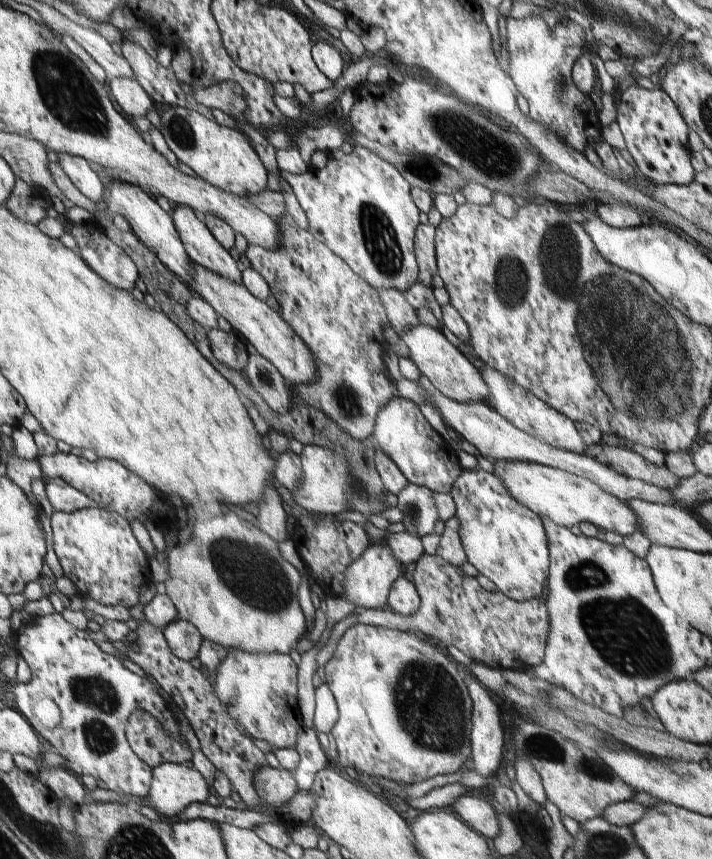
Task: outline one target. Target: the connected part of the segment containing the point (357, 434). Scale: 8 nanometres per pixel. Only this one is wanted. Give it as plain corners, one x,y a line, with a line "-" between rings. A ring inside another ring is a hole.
281,222
277,224
281,226
285,244
279,250
267,250
249,244
245,250
245,258
251,262
251,268
255,268
265,278
269,292
279,302
281,316
303,338
303,342
309,346
309,350
313,350
313,356
317,358
319,382
313,382
309,386
291,384
289,388
293,394
299,394
305,404
319,408
319,412
335,420
355,440
365,440
373,434
379,408
383,408
391,398
399,398
393,380
387,378
381,360
381,346
379,346
383,340
381,326
389,324
385,308
377,296
377,290
367,280
363,280
357,272
353,272
345,260
333,254
329,246
325,246
321,240
315,240
307,230
301,230
295,224
281,224

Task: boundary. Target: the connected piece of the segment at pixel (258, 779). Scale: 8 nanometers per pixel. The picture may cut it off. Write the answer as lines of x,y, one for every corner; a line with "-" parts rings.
261,766
253,772
253,790
263,804
279,808
291,800
297,790
297,784
289,770

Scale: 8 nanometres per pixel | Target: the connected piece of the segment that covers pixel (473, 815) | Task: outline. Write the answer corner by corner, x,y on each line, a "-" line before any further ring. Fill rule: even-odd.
459,796
451,806
451,810
457,810
457,814
461,814
461,818
485,838
493,840
503,832
503,826
499,824
499,818
497,818
499,814
495,814
489,802
477,796

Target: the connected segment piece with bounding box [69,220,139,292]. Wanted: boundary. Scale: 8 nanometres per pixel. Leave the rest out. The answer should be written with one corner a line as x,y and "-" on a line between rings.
91,220
87,224
77,224
69,230
69,234
77,242
81,258
93,268
93,272
97,272
109,284
131,292
135,288
135,282
139,280
139,272
133,260
107,234
93,234
91,240
91,232
99,230
91,228
89,232
85,232
85,226
97,226
97,224

